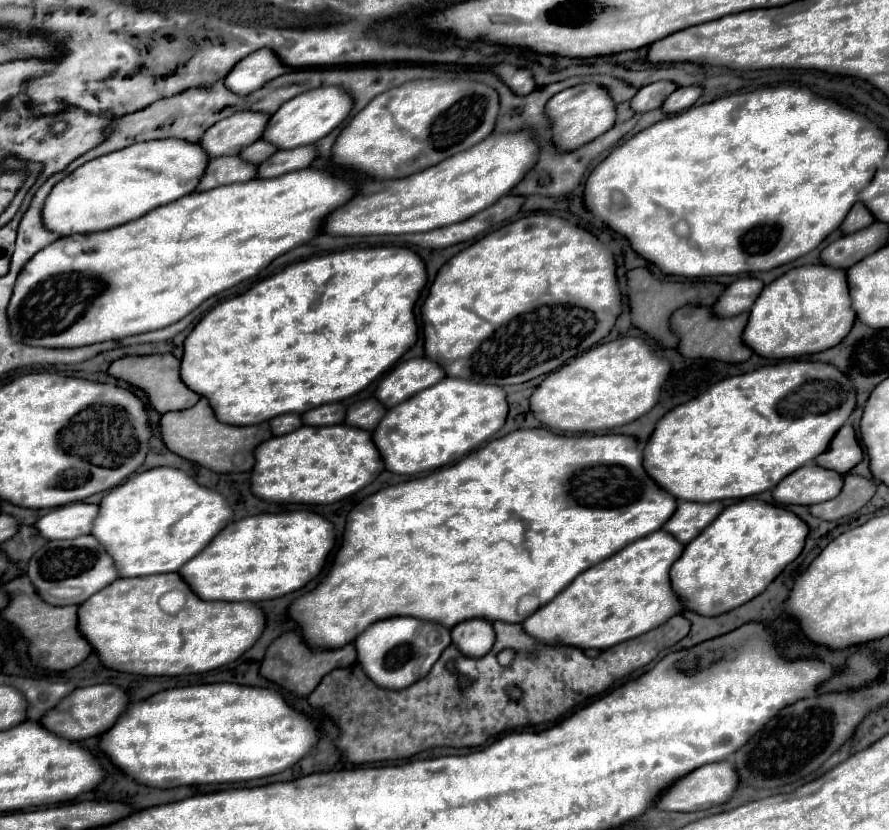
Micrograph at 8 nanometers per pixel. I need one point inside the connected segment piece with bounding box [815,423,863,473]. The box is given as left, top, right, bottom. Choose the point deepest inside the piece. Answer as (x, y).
(844, 453)

